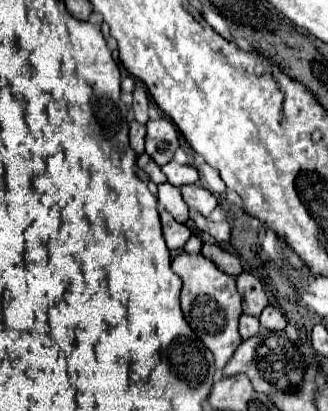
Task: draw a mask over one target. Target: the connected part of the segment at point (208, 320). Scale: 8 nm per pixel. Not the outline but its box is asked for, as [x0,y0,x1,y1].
[171,251,243,371]

